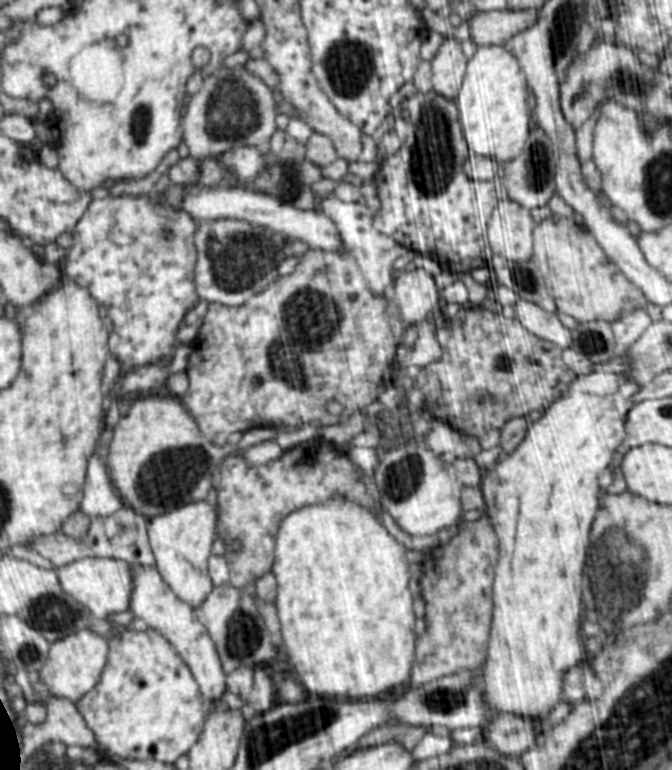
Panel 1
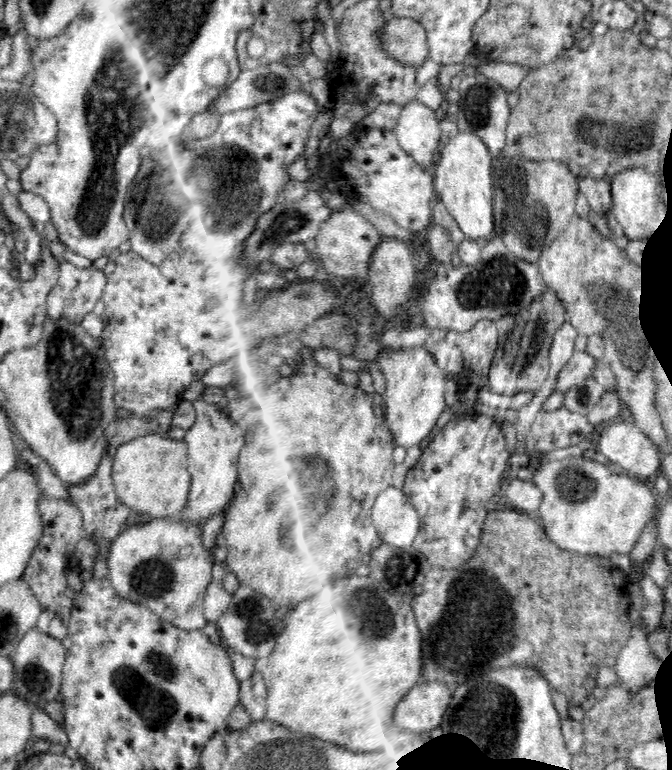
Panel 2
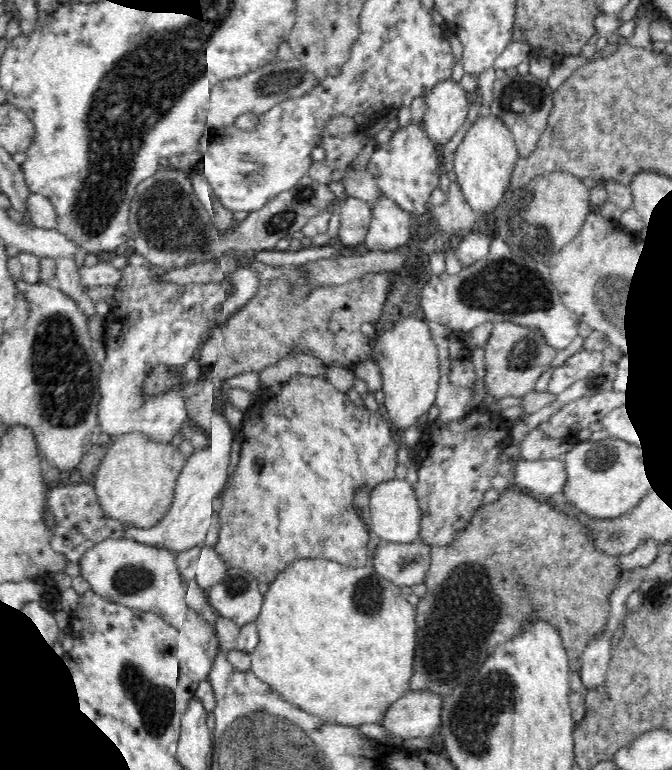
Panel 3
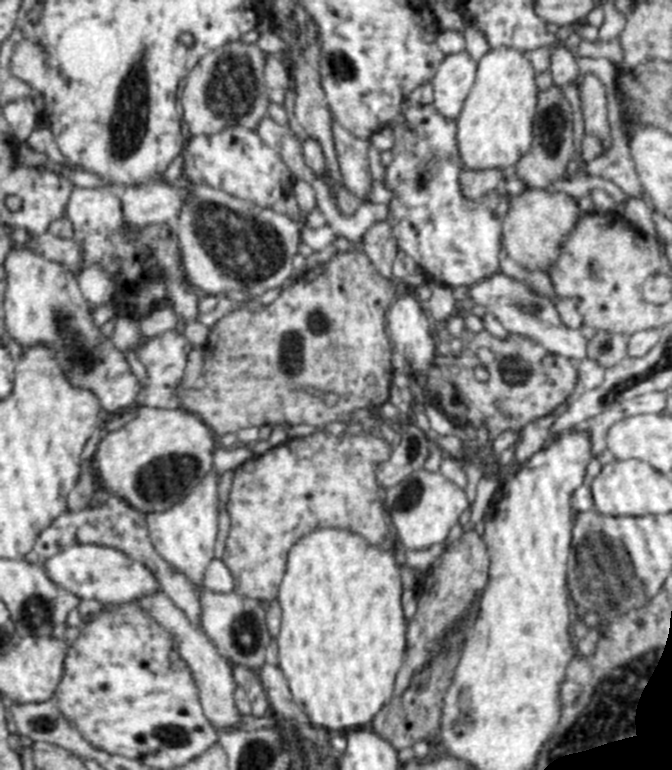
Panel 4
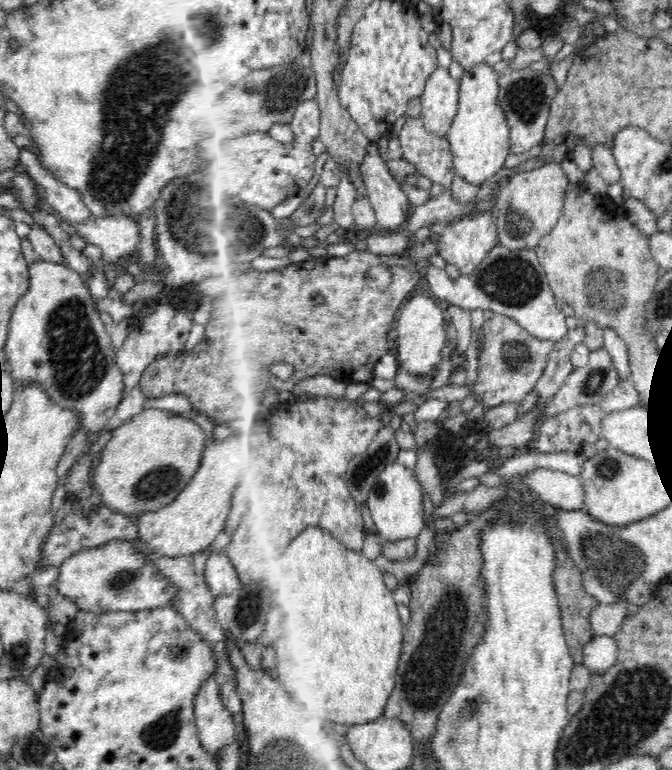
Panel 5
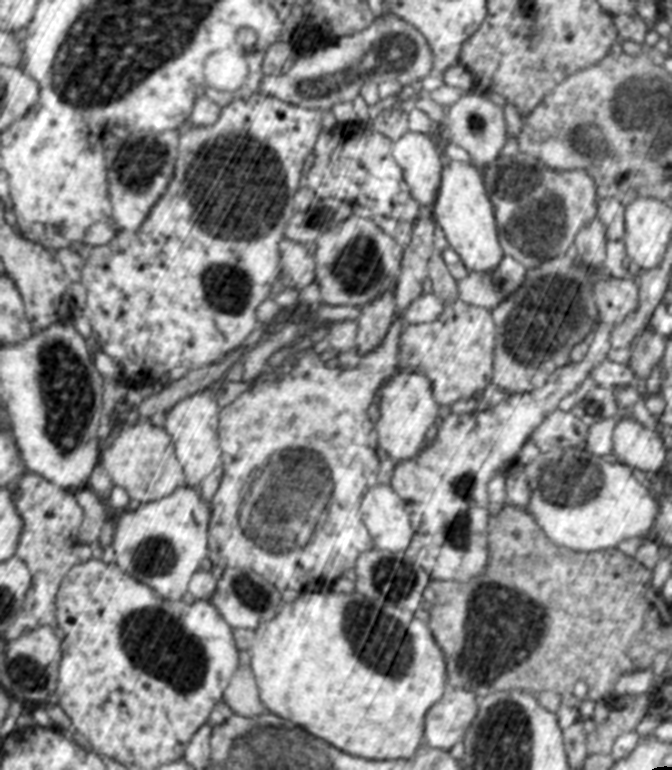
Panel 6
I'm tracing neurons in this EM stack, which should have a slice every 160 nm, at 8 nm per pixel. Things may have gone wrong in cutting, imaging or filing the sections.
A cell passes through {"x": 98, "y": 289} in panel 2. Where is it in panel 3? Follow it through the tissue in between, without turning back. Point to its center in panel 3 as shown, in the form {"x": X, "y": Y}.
{"x": 102, "y": 275}

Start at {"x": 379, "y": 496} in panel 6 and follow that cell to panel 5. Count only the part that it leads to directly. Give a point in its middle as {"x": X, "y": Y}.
{"x": 395, "y": 502}

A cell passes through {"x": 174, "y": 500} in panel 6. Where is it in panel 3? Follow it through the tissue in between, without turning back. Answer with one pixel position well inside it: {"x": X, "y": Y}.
{"x": 141, "y": 577}

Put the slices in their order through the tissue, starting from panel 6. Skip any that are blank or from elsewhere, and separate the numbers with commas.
6, 2, 3, 5, 4, 1

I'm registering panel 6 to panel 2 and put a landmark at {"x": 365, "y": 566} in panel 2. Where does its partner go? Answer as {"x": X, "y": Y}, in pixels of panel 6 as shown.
{"x": 366, "y": 573}

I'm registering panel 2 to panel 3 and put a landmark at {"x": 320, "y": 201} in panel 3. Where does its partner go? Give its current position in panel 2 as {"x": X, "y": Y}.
{"x": 304, "y": 218}

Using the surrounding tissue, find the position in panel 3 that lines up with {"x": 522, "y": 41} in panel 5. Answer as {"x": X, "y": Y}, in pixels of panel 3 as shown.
{"x": 533, "y": 45}

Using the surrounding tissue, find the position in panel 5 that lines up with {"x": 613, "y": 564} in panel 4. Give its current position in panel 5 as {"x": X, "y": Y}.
{"x": 623, "y": 566}

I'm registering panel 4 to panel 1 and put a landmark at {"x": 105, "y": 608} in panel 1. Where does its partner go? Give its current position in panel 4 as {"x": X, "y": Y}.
{"x": 87, "y": 600}

